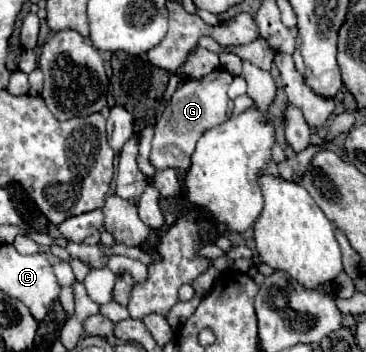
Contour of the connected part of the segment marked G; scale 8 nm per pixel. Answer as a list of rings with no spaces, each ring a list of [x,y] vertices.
[[[216,68],[214,72],[210,72],[208,76],[204,76],[202,80],[186,80],[182,84],[182,88],[178,88],[170,102],[166,104],[162,116],[156,122],[156,130],[154,130],[154,138],[152,138],[152,152],[150,152],[150,164],[156,170],[164,170],[164,168],[176,168],[176,170],[188,170],[188,158],[192,156],[198,138],[222,124],[228,118],[228,86],[232,82],[230,72],[226,72],[224,68]]]

